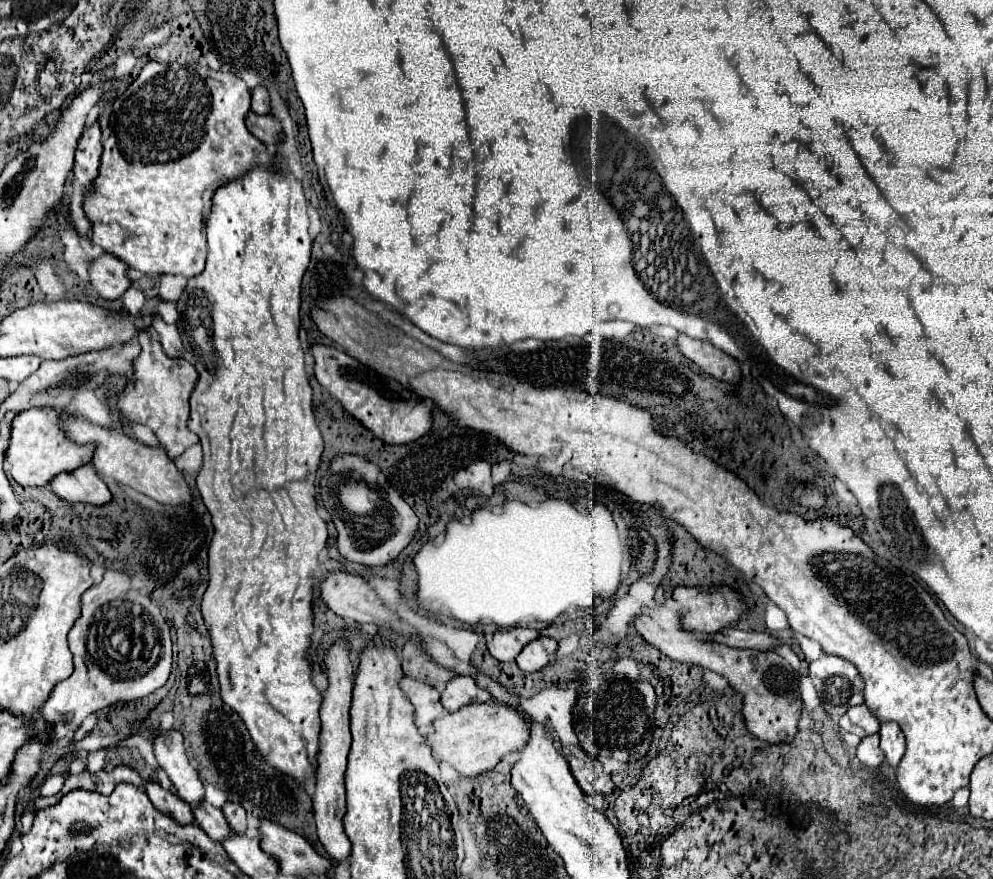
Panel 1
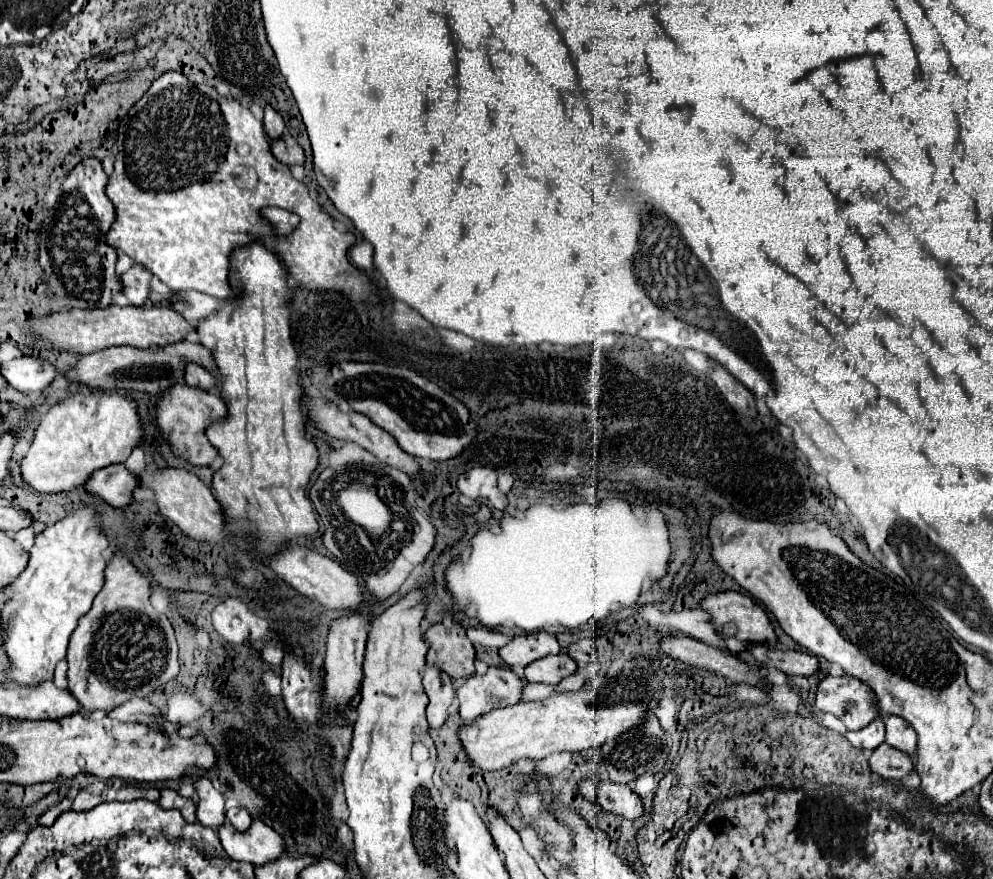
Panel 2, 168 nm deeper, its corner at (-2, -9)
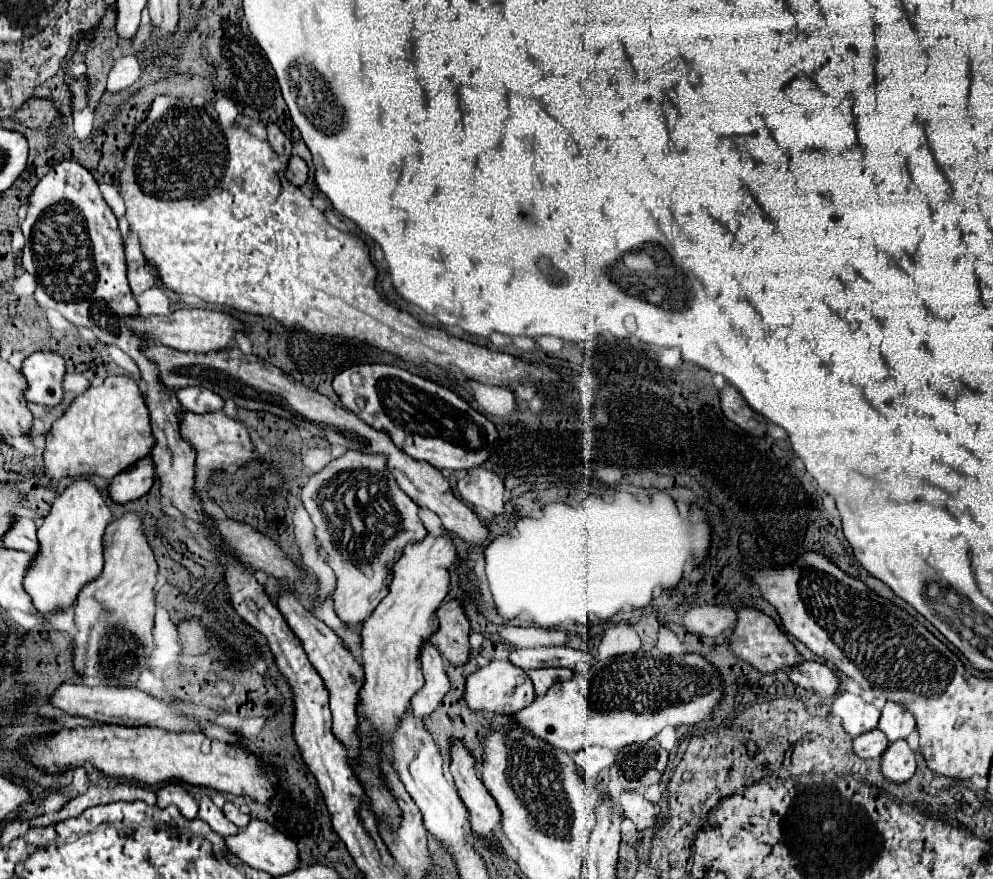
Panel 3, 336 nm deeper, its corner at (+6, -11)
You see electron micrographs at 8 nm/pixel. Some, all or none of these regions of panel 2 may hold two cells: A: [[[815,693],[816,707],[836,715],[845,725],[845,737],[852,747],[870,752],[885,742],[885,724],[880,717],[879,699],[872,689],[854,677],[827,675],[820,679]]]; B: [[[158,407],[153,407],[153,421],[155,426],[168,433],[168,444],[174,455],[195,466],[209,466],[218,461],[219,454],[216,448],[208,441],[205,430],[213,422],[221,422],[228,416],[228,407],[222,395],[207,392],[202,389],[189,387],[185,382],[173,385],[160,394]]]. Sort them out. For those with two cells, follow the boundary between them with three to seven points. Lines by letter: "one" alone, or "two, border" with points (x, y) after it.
A: two, border (879, 717), (857, 730), (847, 731)
B: one

